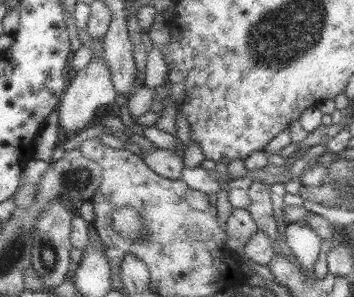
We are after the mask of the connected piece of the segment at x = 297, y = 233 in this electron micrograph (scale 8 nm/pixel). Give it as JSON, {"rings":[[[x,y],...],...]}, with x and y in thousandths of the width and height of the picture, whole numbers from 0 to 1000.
{"rings":[[[845,741],[836,751],[811,751],[802,805],[839,886],[859,909],[881,909],[904,845],[907,805],[898,791],[881,771],[870,771],[864,751]]]}

